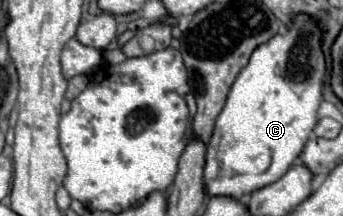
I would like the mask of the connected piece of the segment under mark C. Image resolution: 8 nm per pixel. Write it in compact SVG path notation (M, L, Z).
M295 16L293 26L285 36L273 36L269 44L261 44L253 54L249 64L239 72L233 82L227 104L215 122L213 136L207 144L205 156L205 194L213 196L229 196L239 200L247 192L261 190L275 180L279 180L289 166L301 154L309 132L317 124L317 108L321 102L321 86L325 76L325 58L321 52L321 30L311 16Z

